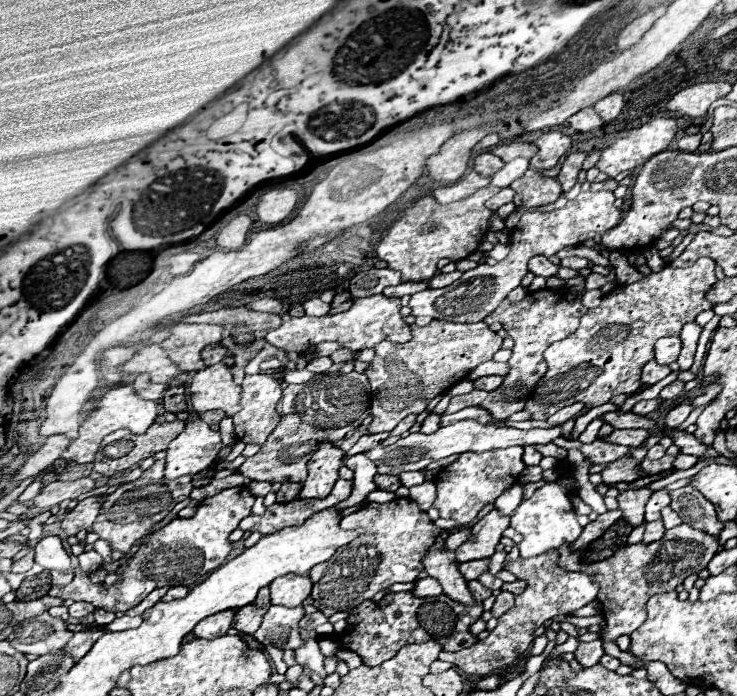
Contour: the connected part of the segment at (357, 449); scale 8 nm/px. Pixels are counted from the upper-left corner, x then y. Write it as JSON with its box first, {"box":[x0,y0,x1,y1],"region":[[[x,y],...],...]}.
{"box":[346,433,388,457],"region":[[[366,433],[366,435],[362,435],[360,439],[358,439],[358,443],[346,453],[346,457],[352,457],[352,455],[356,455],[356,453],[366,453],[366,451],[370,451],[370,447],[376,447],[380,441],[384,441],[388,437],[388,433],[376,433],[376,435],[370,435],[370,433]]]}

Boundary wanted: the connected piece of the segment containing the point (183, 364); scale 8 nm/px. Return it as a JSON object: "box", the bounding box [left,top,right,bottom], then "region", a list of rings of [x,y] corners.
{"box":[160,323,222,371],"region":[[[176,323],[172,335],[160,345],[168,351],[170,359],[180,365],[182,371],[198,371],[204,367],[200,351],[206,345],[218,345],[222,339],[222,325],[190,325]]]}

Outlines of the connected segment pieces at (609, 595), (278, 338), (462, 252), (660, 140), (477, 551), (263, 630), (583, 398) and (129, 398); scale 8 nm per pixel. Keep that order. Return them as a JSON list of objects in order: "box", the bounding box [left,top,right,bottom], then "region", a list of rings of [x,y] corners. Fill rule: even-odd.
[{"box":[558,523,718,641],"region":[[[682,523],[674,529],[668,529],[662,539],[650,545],[638,543],[638,545],[622,547],[612,557],[590,565],[580,563],[578,559],[580,551],[572,551],[568,549],[568,545],[562,545],[558,549],[560,553],[558,563],[568,571],[592,573],[596,583],[600,583],[598,601],[602,603],[602,611],[606,619],[606,629],[602,633],[602,639],[616,641],[618,637],[630,635],[634,629],[642,625],[642,621],[646,619],[646,601],[652,595],[674,591],[680,583],[684,583],[688,575],[706,569],[706,565],[716,555],[716,551],[718,551],[718,541],[714,535],[706,535],[704,531],[698,531],[688,523]]]},{"box":[266,295,410,353],"region":[[[372,295],[364,299],[354,299],[354,305],[346,313],[324,315],[324,317],[290,317],[278,329],[266,333],[266,341],[284,351],[302,353],[310,345],[318,345],[322,341],[336,341],[352,351],[360,351],[366,347],[374,347],[376,343],[390,339],[394,343],[404,343],[410,339],[410,327],[400,315],[400,299],[388,299],[384,295]]]},{"box":[376,187,496,281],"region":[[[484,187],[474,195],[448,205],[440,205],[432,195],[418,199],[380,241],[376,247],[378,257],[386,261],[390,269],[400,271],[402,281],[430,281],[436,275],[438,259],[464,259],[478,249],[488,233],[488,219],[492,215],[492,211],[484,207],[484,201],[496,193],[496,187]]]},{"box":[596,117,678,177],"region":[[[656,117],[642,127],[638,127],[632,135],[622,137],[608,145],[596,167],[608,177],[616,177],[626,169],[636,169],[644,165],[650,157],[668,149],[672,139],[676,137],[678,125],[672,117]]]},{"box":[456,509,510,563],"region":[[[498,509],[490,511],[486,517],[476,521],[472,525],[470,539],[456,549],[456,563],[492,557],[496,545],[500,543],[502,531],[508,525],[510,525],[510,515],[500,515]]]},{"box":[254,605,304,649],"region":[[[272,605],[262,619],[254,639],[260,645],[274,645],[278,649],[298,649],[304,640],[298,633],[298,621],[304,617],[304,607],[282,607]]]},{"box":[526,257,716,421],"region":[[[708,257],[698,259],[688,269],[666,265],[662,271],[650,273],[632,285],[618,285],[618,293],[614,289],[604,295],[602,303],[588,309],[580,319],[576,333],[546,349],[548,371],[526,401],[526,411],[532,419],[544,421],[560,407],[574,401],[580,401],[586,407],[596,407],[608,403],[610,397],[618,393],[640,389],[640,373],[642,367],[654,359],[654,343],[666,335],[678,337],[682,327],[694,321],[698,313],[712,309],[706,291],[716,283],[714,267],[716,263]]]},{"box":[80,385,158,435],"region":[[[132,385],[112,387],[100,401],[100,405],[88,415],[88,419],[80,425],[80,435],[108,435],[116,429],[130,429],[132,433],[144,433],[158,417],[158,403],[142,399]]]}]

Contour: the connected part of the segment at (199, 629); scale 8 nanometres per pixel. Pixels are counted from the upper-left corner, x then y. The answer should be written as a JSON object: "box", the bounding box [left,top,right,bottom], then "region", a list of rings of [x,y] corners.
{"box":[194,609,234,639],"region":[[[226,609],[214,615],[208,615],[206,619],[202,619],[196,627],[194,627],[194,635],[200,639],[214,639],[214,637],[222,637],[226,635],[232,627],[234,627],[234,609]]]}

